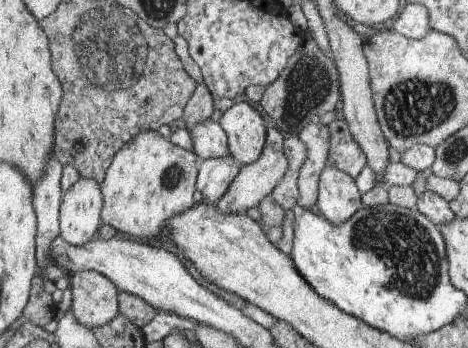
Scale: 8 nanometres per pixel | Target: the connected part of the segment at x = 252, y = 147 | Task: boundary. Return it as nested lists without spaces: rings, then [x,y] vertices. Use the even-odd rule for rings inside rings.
[[[254,104],[233,105],[220,119],[229,136],[230,154],[243,166],[256,162],[267,144],[267,127]]]

